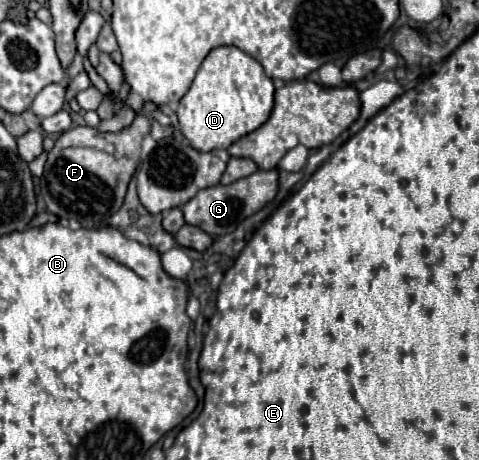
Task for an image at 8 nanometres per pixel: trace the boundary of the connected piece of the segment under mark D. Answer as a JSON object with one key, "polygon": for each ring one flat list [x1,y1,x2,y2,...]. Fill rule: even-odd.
{"polygon":[[234,46,214,48,202,62,190,90,176,110,178,124,192,148,212,152,228,148,232,142,262,126,274,106,274,84,264,68]]}

